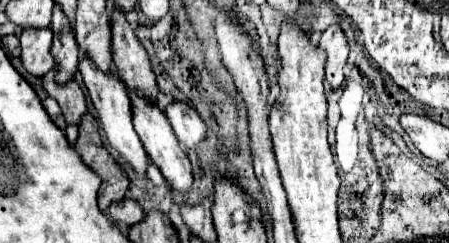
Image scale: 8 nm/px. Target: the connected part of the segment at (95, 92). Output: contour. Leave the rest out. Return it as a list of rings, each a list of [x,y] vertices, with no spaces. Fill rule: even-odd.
[[[81,58],[79,62],[79,72],[83,76],[83,82],[89,90],[89,96],[91,96],[91,102],[99,114],[99,124],[105,132],[105,138],[109,142],[109,146],[125,160],[125,164],[137,174],[137,176],[145,176],[147,174],[147,152],[133,128],[133,114],[131,114],[131,100],[129,100],[129,94],[127,94],[127,88],[125,84],[119,82],[117,74],[111,72],[111,74],[103,74],[99,72],[87,58]]]

